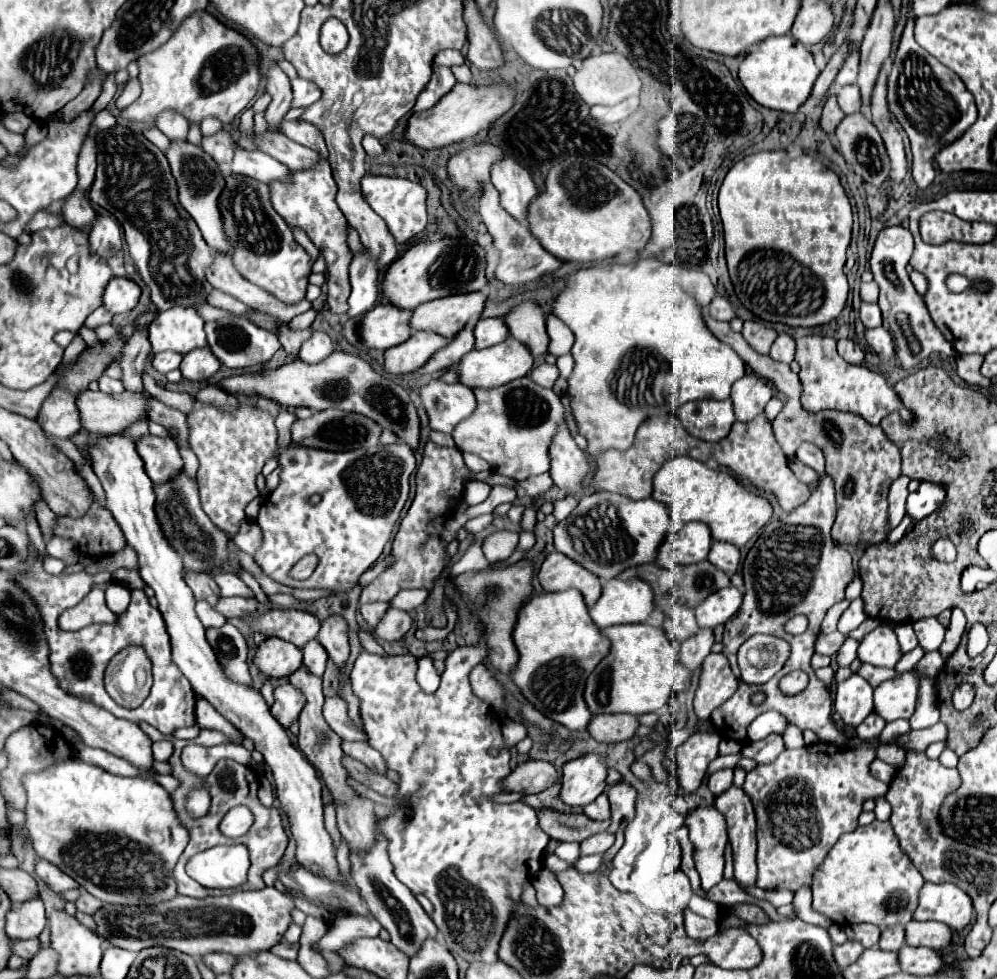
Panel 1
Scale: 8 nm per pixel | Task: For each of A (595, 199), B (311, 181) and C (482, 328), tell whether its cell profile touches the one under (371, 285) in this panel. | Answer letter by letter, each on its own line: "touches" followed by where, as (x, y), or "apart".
A: apart
B: touches (350, 285)
C: apart

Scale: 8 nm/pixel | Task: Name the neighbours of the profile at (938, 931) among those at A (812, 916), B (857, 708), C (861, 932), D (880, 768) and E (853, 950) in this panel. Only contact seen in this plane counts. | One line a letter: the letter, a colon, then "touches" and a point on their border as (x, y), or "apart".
A: apart
B: apart
C: apart
D: apart
E: apart

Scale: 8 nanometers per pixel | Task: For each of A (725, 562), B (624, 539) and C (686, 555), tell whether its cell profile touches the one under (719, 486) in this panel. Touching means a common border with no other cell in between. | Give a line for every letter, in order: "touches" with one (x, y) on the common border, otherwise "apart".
A: touches (727, 542)
B: touches (660, 501)
C: touches (706, 524)

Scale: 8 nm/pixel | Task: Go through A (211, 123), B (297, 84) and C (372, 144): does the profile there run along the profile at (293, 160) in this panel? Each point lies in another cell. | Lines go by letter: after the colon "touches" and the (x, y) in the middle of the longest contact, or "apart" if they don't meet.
A: apart
B: apart
C: apart

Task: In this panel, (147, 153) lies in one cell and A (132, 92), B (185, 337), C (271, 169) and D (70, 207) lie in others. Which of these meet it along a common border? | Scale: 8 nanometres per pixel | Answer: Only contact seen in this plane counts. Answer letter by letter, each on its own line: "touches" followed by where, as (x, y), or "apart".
A: apart
B: touches (175, 306)
C: apart
D: touches (89, 198)

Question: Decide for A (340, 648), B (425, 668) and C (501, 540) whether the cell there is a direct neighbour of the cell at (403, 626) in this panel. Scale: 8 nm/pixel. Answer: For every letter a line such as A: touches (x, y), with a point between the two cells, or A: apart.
A: apart
B: apart
C: apart

